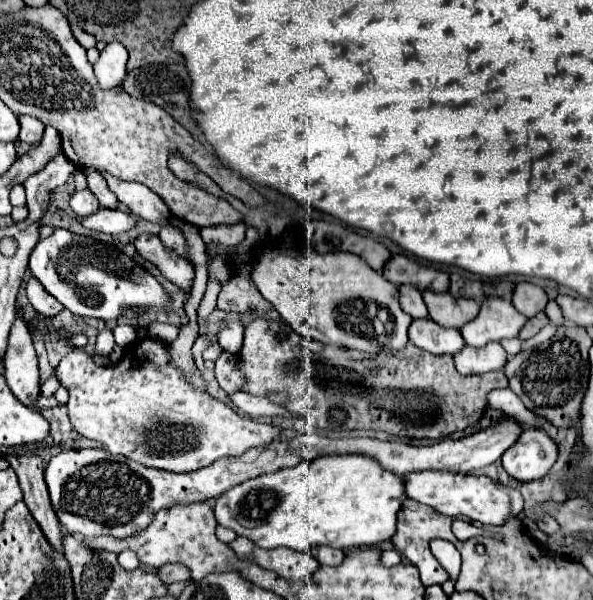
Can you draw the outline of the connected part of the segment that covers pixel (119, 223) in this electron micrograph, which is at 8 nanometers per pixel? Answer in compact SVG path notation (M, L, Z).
M100 207L100 211L94 213L92 217L84 217L82 225L92 231L98 231L98 233L120 235L120 233L128 233L136 227L136 217L132 213L122 213L116 209Z

